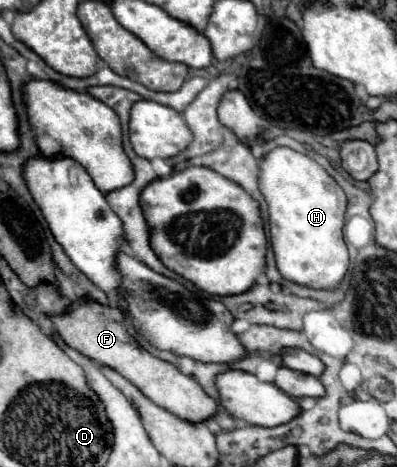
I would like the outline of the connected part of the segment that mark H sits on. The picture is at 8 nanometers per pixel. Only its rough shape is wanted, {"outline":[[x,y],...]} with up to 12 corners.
{"outline":[[308,155],[258,161],[284,279],[334,289],[348,271],[346,195]]}

